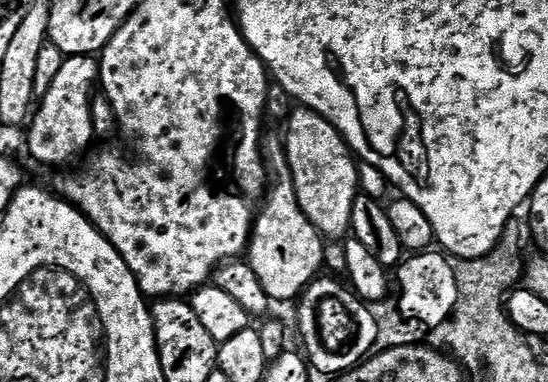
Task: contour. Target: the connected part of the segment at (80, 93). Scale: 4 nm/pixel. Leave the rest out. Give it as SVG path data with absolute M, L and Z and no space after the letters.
M68 56L63 59L60 74L56 74L52 86L48 86L48 94L37 101L28 124L30 133L26 136L26 148L32 159L42 164L66 164L95 142L90 104L95 91L93 88L99 80L100 64L94 56Z

